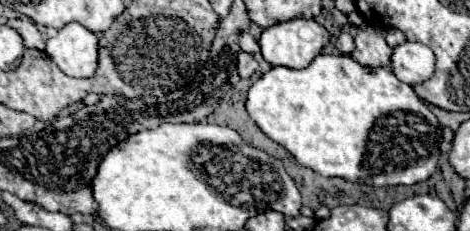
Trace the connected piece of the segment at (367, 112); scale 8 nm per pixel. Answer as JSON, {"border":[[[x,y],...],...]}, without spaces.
{"border":[[[317,55],[305,69],[271,67],[247,91],[245,109],[257,127],[281,145],[301,165],[323,177],[363,181],[367,185],[413,185],[437,169],[441,125],[413,87],[399,81],[391,69],[361,67],[349,55]]]}

